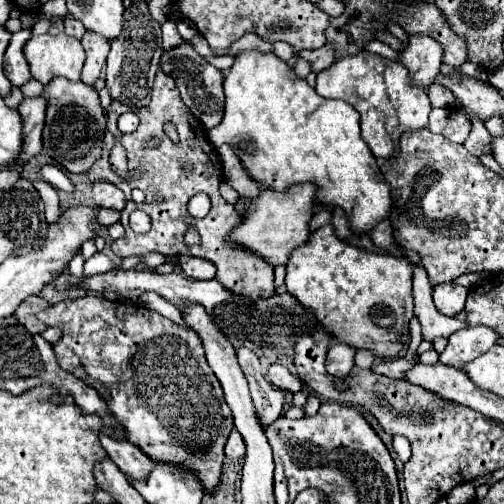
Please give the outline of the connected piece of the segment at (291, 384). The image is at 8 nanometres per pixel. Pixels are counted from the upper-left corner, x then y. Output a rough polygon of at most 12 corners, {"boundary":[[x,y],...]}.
{"boundary":[[282,365],[268,369],[270,383],[298,393],[302,381]]}

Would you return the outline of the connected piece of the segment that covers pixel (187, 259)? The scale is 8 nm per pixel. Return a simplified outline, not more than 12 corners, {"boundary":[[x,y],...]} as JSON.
{"boundary":[[180,255],[176,263],[192,279],[214,279],[216,267],[198,257]]}

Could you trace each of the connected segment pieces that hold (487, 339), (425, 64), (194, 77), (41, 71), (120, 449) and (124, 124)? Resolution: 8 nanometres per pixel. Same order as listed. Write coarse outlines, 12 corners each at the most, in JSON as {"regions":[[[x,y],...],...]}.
{"regions":[[[488,327],[460,329],[448,337],[440,363],[464,369],[496,345]],[[424,35],[410,37],[398,61],[412,85],[438,81],[442,45]],[[190,43],[164,51],[192,115],[212,129],[224,115],[222,71]],[[40,35],[24,45],[30,73],[42,85],[54,77],[80,81],[82,43]],[[100,435],[108,457],[126,479],[142,481],[154,463],[134,445]],[[129,111],[120,116],[117,125],[122,134],[138,127],[139,118]]]}

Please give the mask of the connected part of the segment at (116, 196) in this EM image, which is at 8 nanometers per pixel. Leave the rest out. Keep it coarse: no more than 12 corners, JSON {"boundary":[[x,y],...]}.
{"boundary":[[96,183],[94,205],[122,211],[124,193],[112,183]]}

